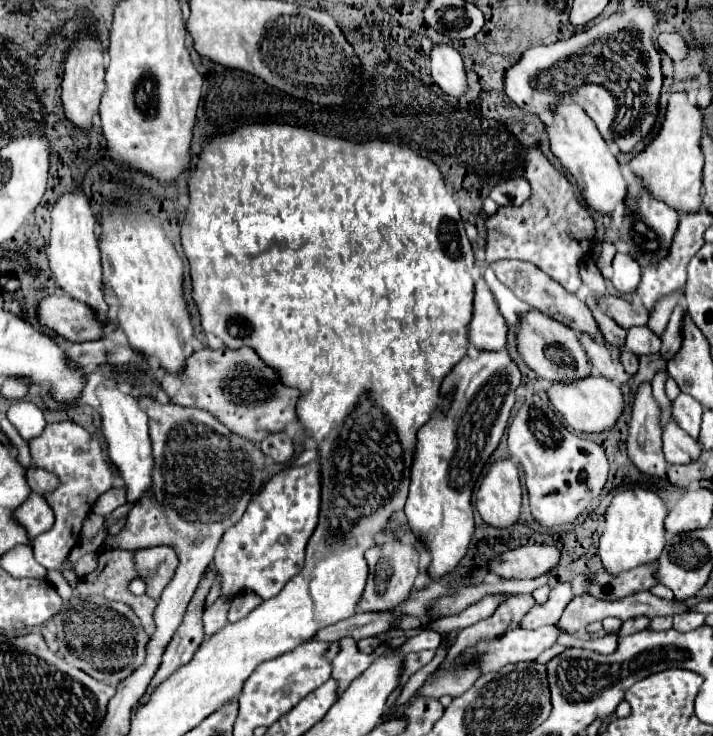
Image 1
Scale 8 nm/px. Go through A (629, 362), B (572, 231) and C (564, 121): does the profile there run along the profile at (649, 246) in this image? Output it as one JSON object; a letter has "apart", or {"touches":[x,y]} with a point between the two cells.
{"A":"apart","B":"apart","C":{"touches":[625,193]}}

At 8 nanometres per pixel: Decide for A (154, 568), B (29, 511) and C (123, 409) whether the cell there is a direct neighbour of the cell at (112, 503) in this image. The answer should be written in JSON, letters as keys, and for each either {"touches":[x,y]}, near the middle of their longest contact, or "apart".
{"A":"apart","B":"apart","C":{"touches":[125,490]}}

